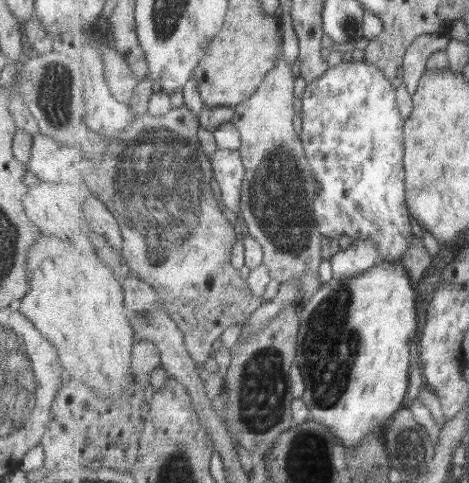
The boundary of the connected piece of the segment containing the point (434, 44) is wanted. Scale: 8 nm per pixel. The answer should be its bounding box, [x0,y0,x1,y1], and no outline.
[405,33,452,95]

